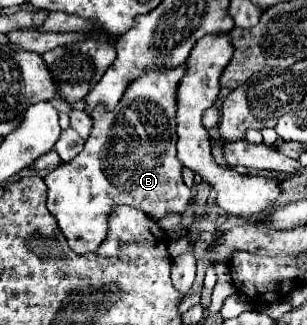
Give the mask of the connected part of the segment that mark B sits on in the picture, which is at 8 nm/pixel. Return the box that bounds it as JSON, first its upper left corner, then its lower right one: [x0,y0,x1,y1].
[47,65,193,253]

